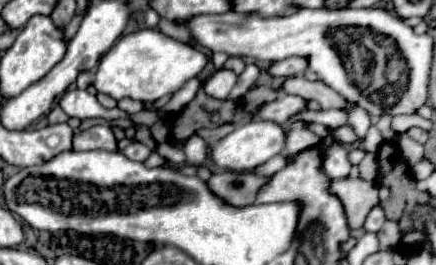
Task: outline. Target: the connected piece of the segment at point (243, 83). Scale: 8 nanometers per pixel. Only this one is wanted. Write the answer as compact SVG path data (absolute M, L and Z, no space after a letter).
M246 66L246 70L238 76L238 82L236 82L236 86L234 86L234 90L230 92L228 98L234 100L234 98L240 98L242 94L246 94L254 86L258 74L260 74L260 68L258 66Z

